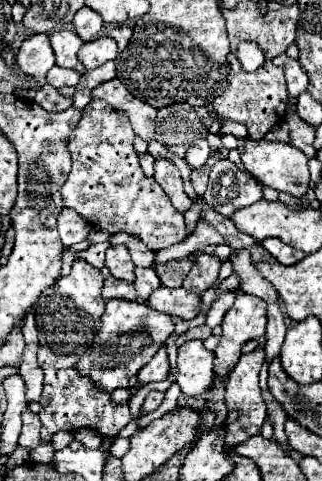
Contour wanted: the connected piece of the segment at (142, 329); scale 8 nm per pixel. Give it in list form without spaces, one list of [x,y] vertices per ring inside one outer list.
[[[109,299],[101,321],[103,325],[101,325],[99,337],[93,341],[93,345],[85,353],[85,359],[77,363],[77,369],[83,375],[89,375],[93,381],[97,381],[97,387],[107,387],[109,391],[127,387],[129,379],[135,377],[145,363],[149,363],[149,359],[173,333],[171,315],[155,311],[147,303],[139,303],[139,301]]]

